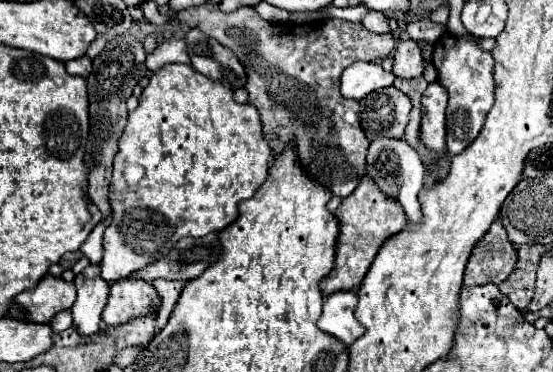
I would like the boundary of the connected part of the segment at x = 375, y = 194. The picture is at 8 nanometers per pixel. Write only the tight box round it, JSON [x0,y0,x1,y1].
[320,177,406,295]

